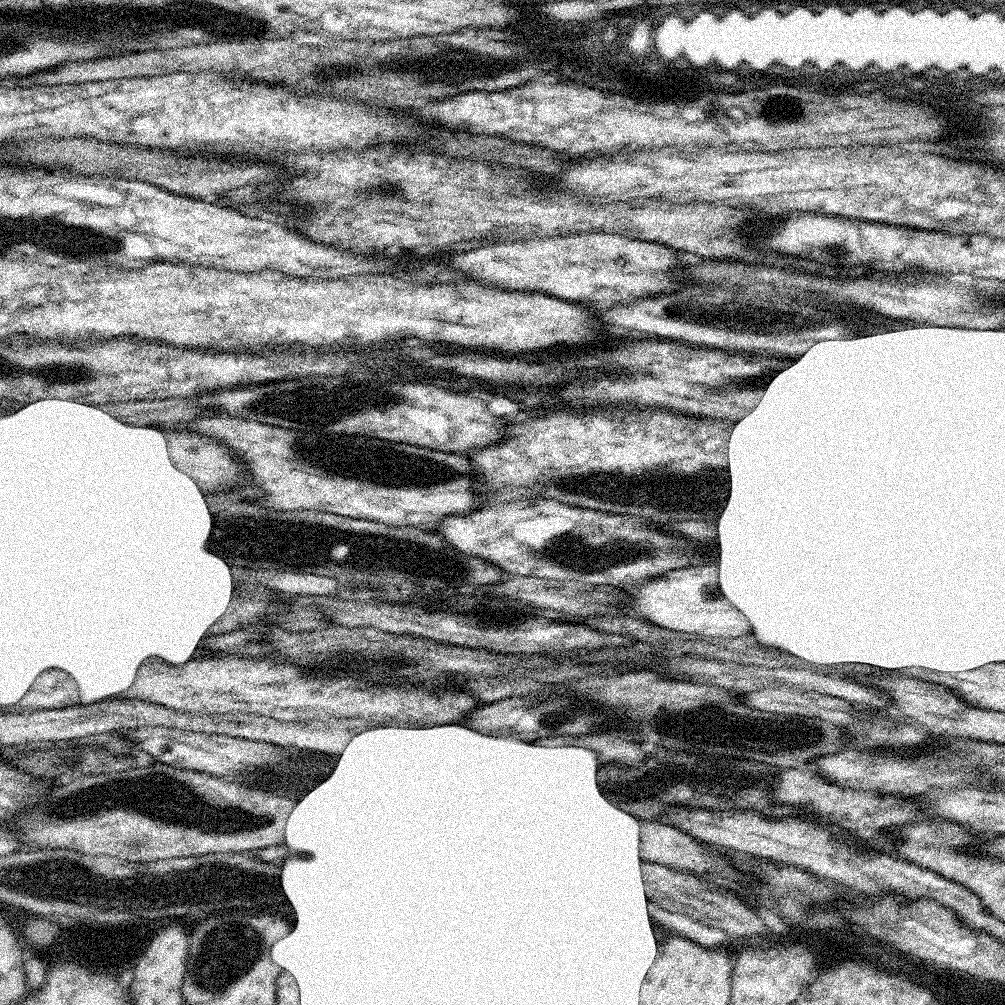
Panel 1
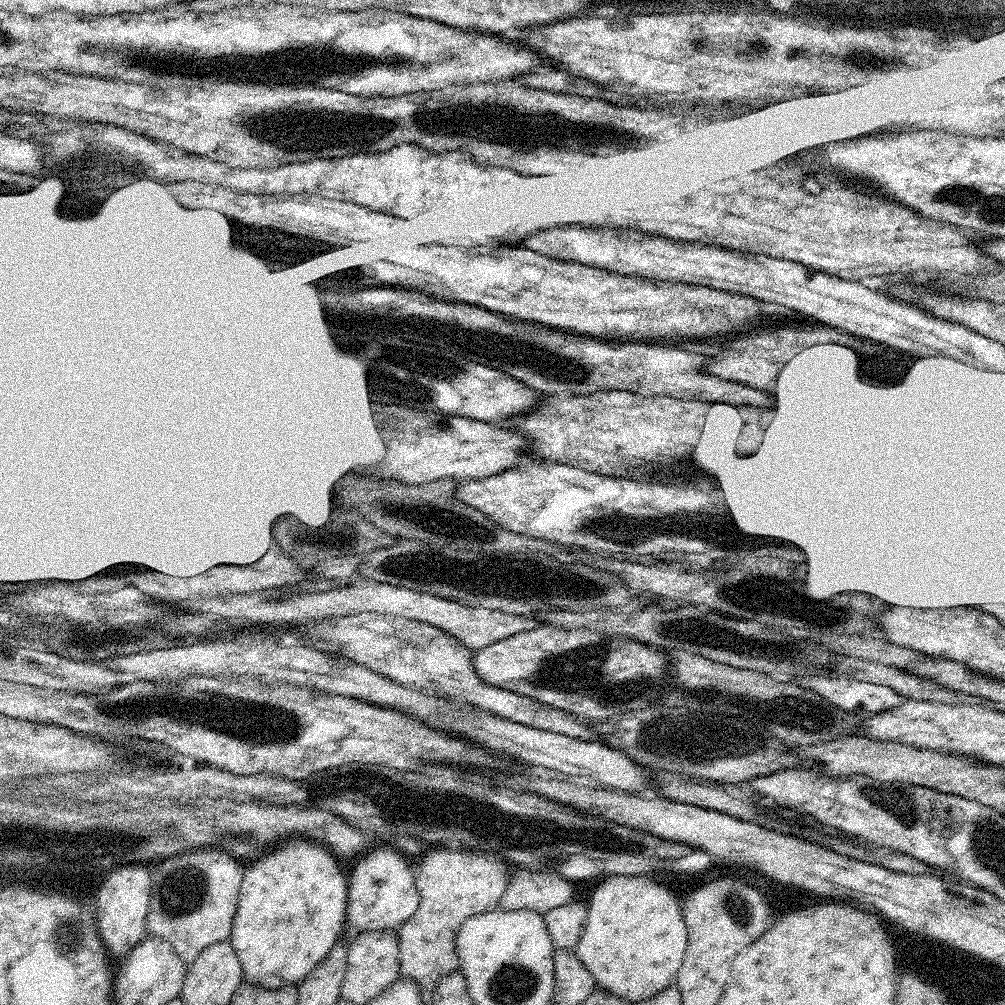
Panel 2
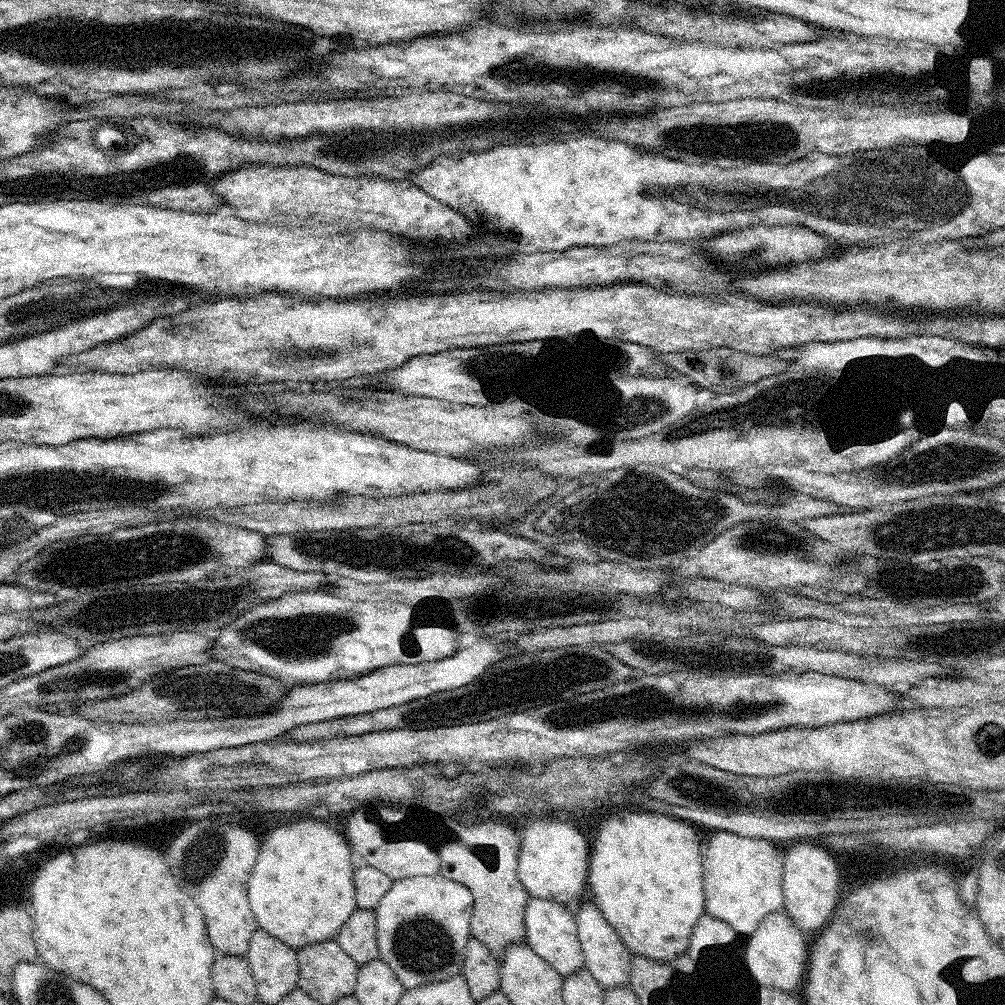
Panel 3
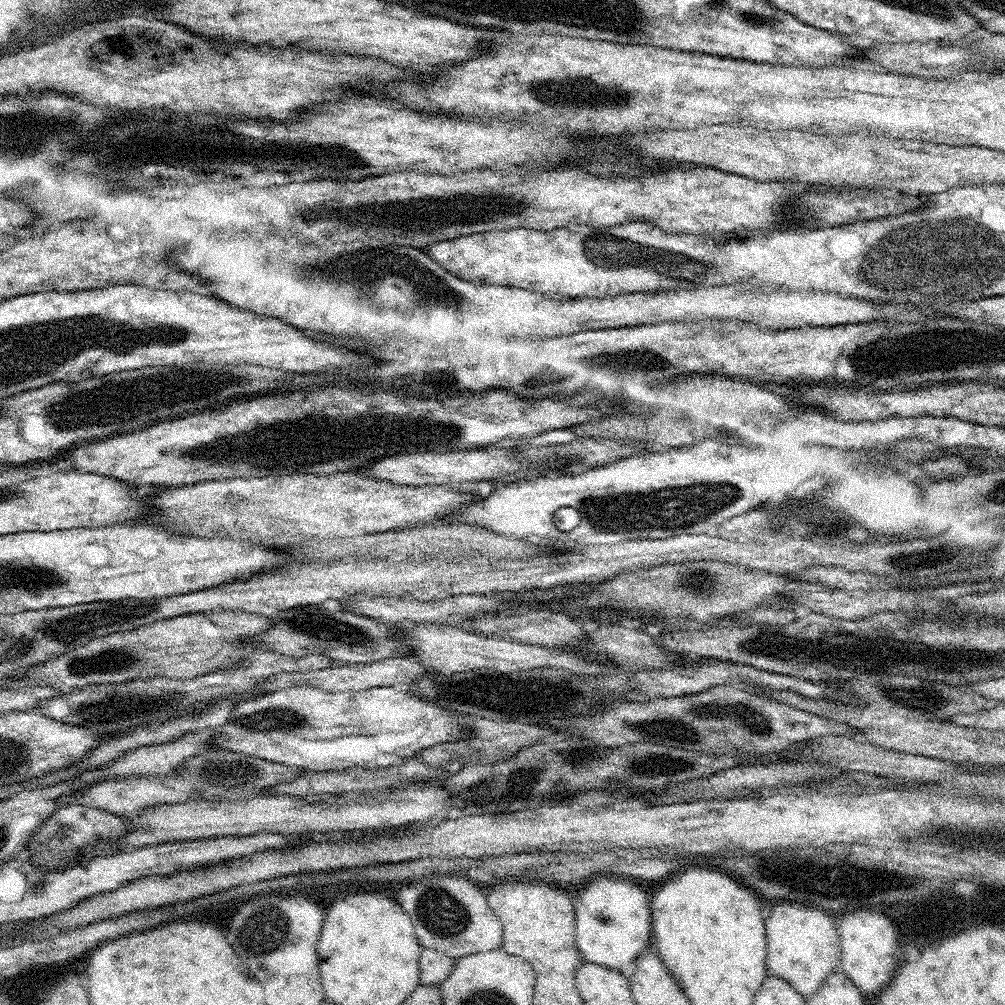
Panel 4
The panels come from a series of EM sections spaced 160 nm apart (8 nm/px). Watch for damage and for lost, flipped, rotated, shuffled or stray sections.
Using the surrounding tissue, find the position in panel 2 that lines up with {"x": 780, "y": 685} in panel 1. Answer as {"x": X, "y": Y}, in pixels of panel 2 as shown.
{"x": 744, "y": 654}

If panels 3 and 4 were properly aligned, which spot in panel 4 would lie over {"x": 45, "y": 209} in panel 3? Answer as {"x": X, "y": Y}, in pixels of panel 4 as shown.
{"x": 103, "y": 299}

